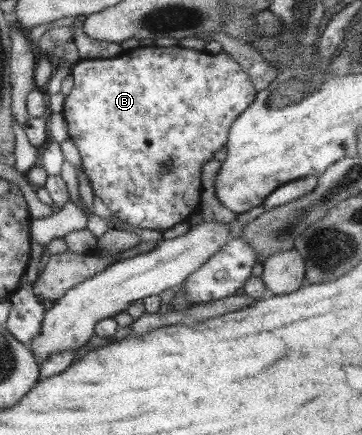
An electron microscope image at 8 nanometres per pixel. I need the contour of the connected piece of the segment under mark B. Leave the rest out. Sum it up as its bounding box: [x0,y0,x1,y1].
[62,43,256,232]

